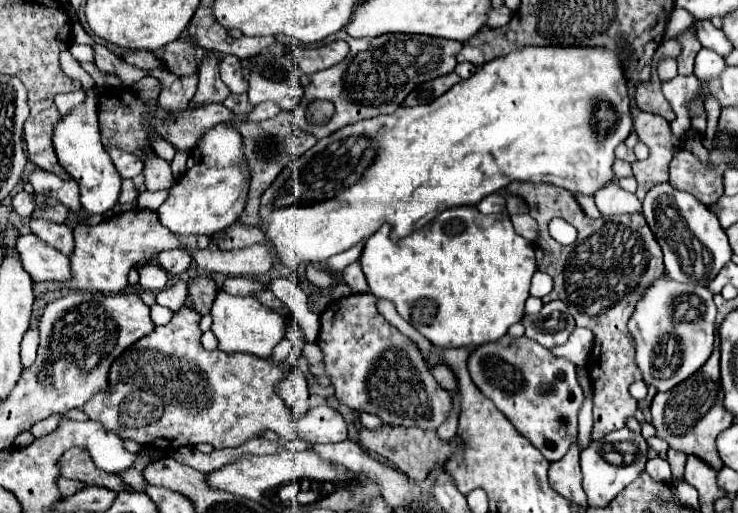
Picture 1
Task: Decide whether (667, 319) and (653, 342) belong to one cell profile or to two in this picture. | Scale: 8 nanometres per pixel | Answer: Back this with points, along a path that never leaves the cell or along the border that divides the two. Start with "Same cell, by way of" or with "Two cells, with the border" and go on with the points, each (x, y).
Same cell, by way of (658, 332)

